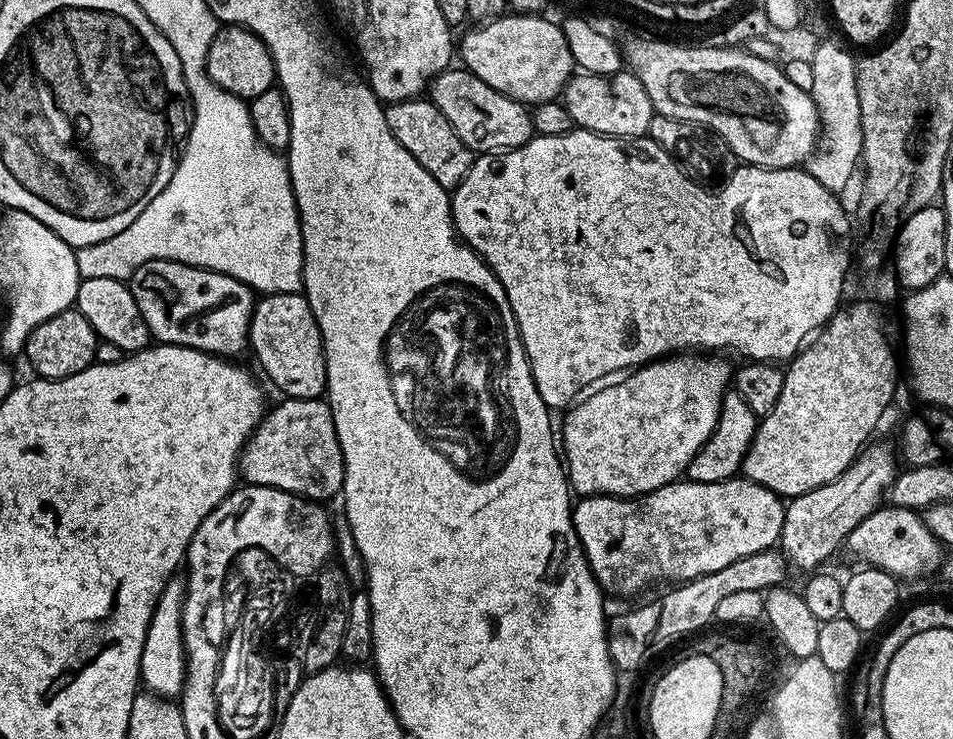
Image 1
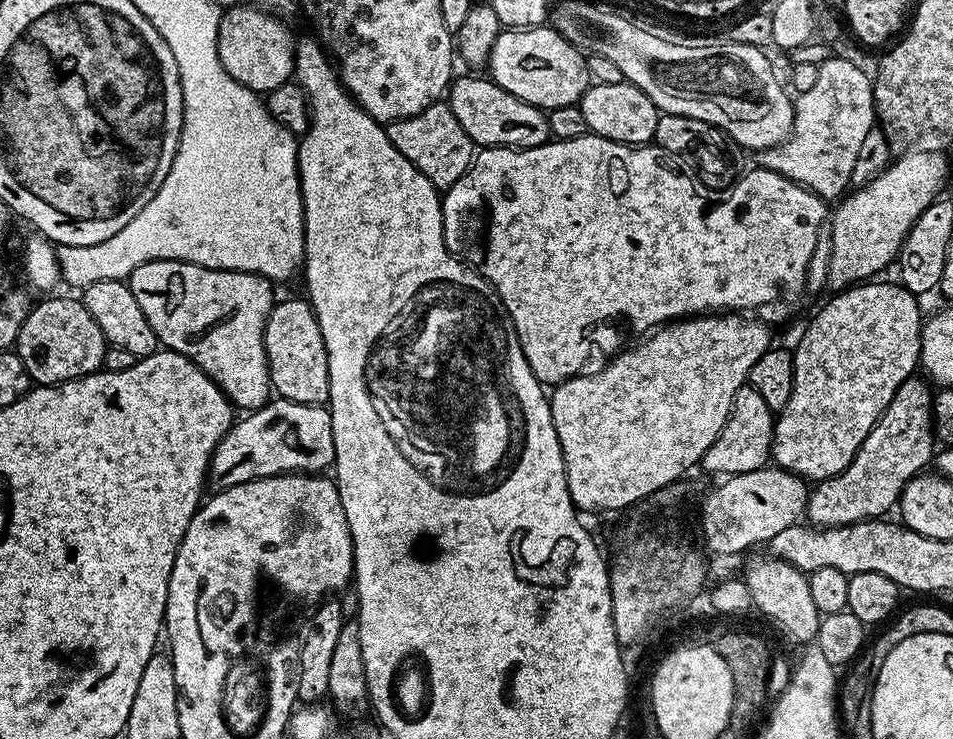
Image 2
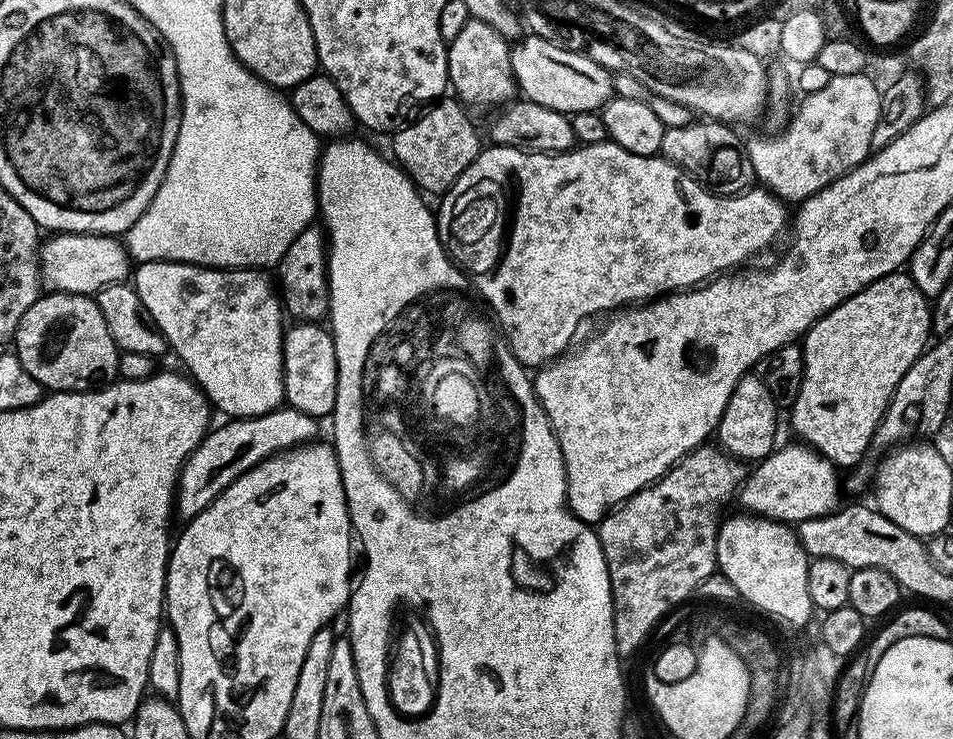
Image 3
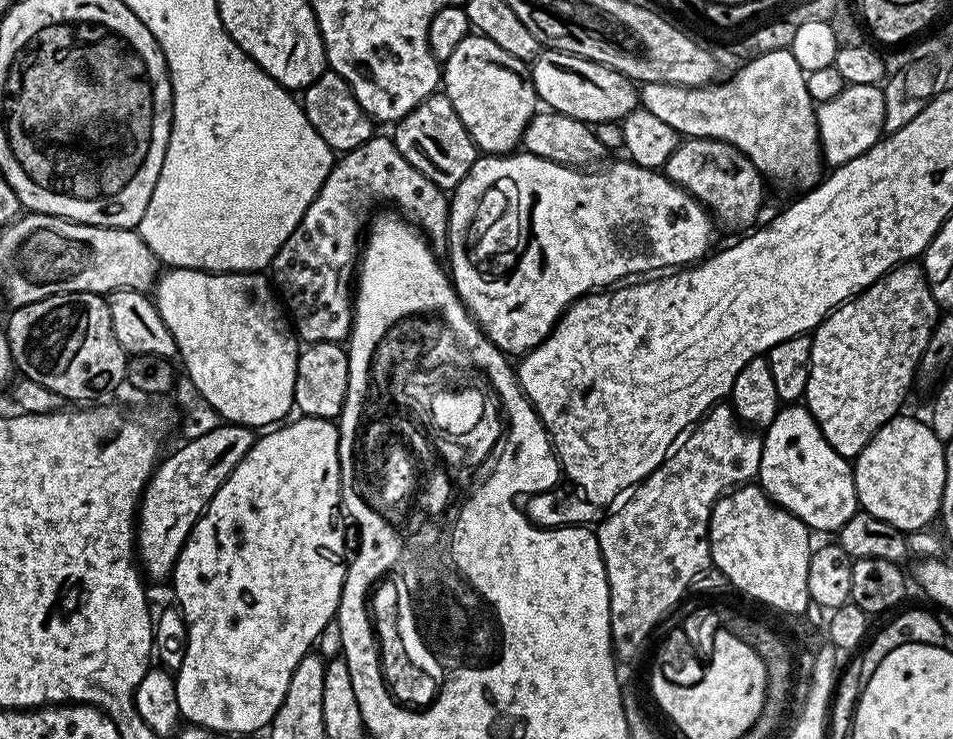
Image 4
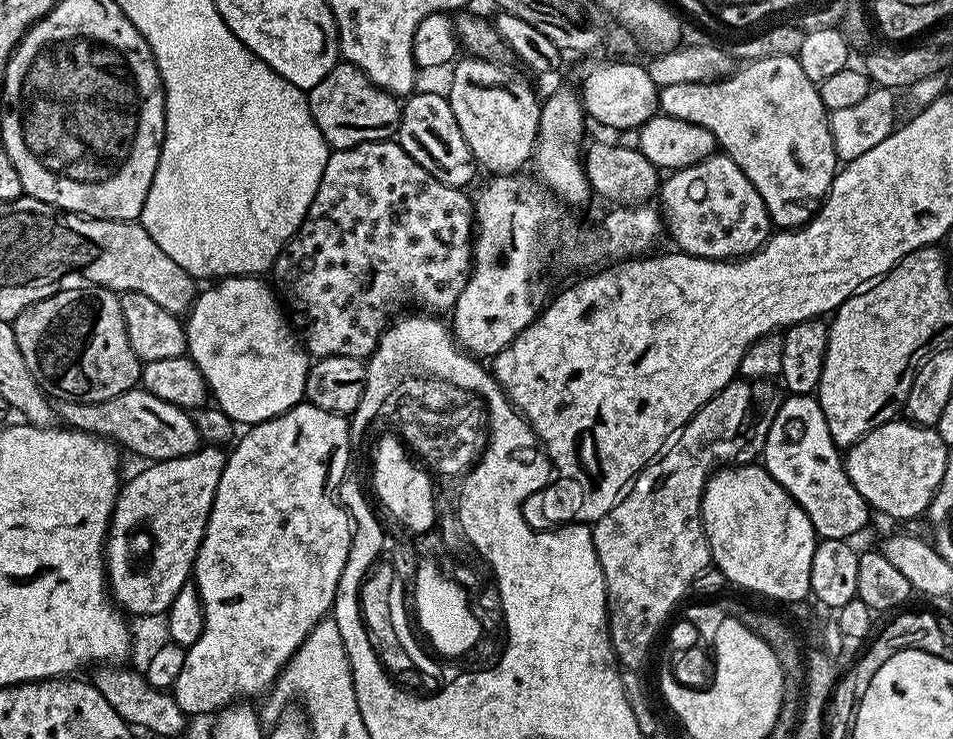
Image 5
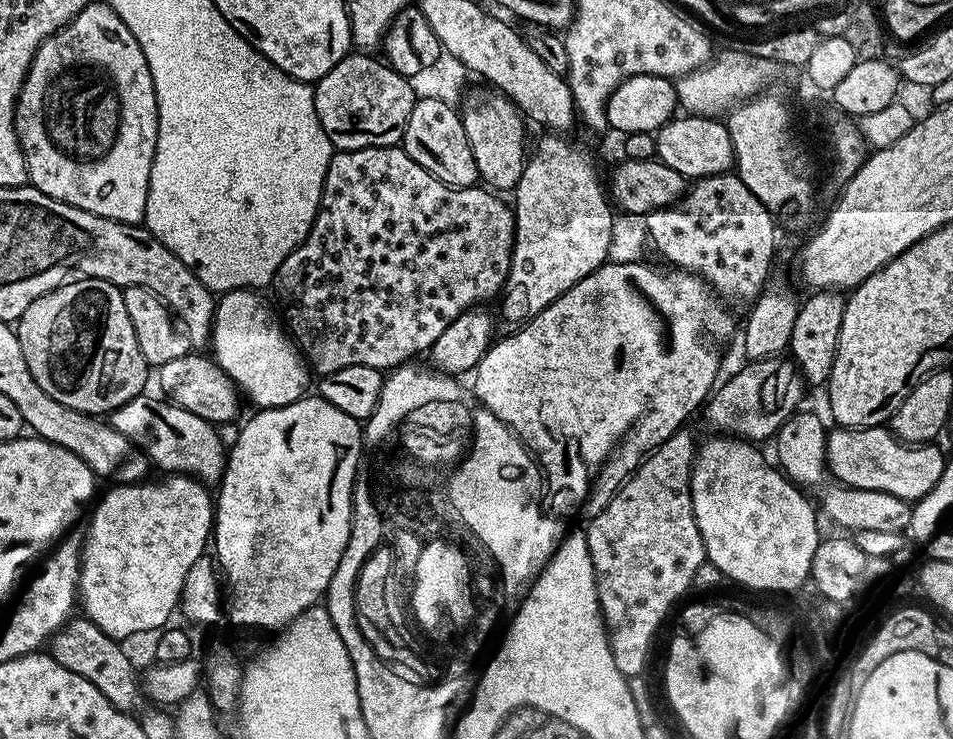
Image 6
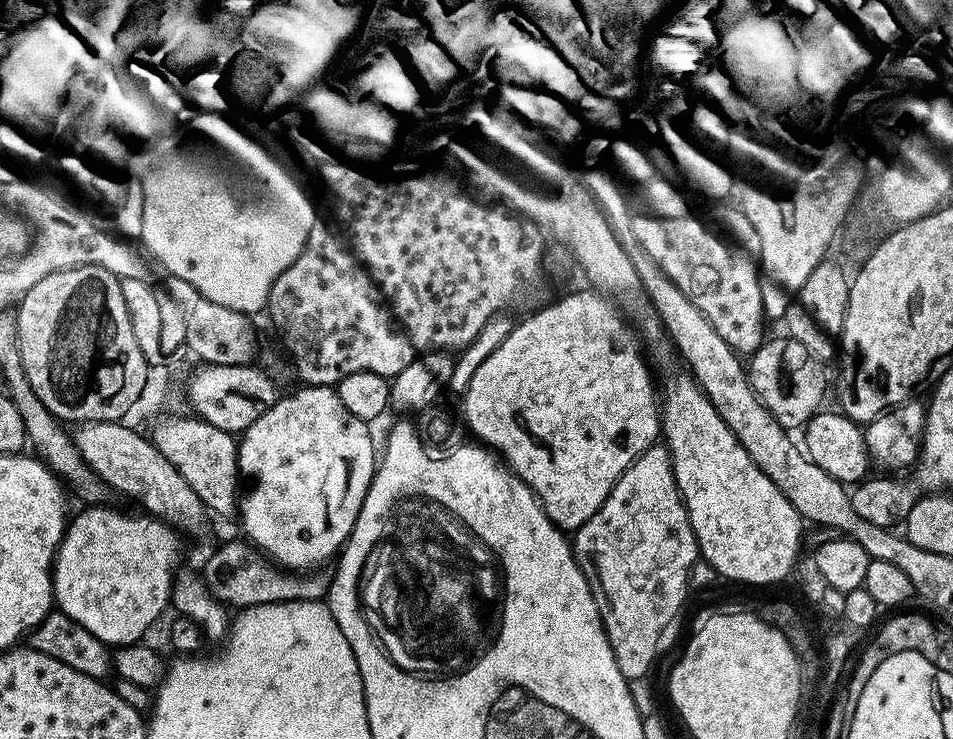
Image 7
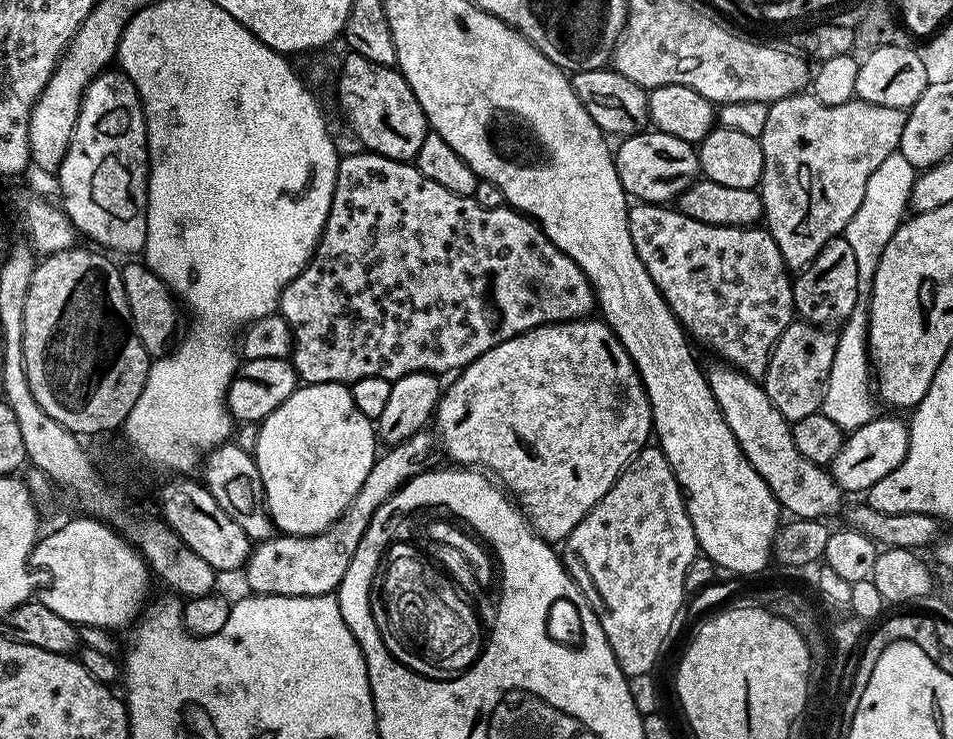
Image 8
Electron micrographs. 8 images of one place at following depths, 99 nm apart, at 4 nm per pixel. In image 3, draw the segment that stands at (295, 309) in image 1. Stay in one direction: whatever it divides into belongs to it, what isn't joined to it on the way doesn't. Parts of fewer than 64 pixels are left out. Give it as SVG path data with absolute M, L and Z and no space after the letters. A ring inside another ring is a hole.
M296 322L284 334L284 400L287 407L302 410L317 418L331 417L338 394L338 358L331 331L316 322Z

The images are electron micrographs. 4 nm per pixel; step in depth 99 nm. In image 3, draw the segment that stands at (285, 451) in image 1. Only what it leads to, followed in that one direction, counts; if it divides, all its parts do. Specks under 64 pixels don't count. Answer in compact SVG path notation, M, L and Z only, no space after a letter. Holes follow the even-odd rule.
M279 406L272 412L261 416L232 418L221 428L213 427L202 442L188 455L184 469L180 471L180 482L176 490L174 508L177 513L184 515L185 521L194 519L230 482L237 480L246 470L258 466L266 458L276 452L283 452L286 448L295 448L317 439L317 417L302 414L302 410Z

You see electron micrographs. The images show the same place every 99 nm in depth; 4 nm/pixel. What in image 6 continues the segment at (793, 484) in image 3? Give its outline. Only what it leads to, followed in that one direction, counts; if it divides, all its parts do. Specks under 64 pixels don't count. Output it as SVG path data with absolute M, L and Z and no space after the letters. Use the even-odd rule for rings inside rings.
M797 410L780 427L779 432L774 437L777 456L775 456L775 459L778 461L784 475L801 489L820 488L819 511L823 515L825 512L829 516L828 520L831 523L838 525L838 527L847 530L849 533L853 534L860 530L907 533L909 531L908 523L912 517L912 504L909 501L902 498L894 498L894 494L886 494L885 492L867 492L857 488L848 488L846 485L830 478L825 461L818 458L816 427L819 424L820 420L814 413Z

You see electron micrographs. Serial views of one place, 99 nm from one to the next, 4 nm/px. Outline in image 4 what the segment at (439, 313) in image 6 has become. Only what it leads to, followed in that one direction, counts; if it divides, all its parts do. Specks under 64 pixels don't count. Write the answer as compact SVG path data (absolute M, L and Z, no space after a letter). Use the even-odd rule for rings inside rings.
M373 134L365 144L343 153L333 163L326 182L322 182L322 190L318 190L314 202L310 202L306 214L302 214L302 222L296 227L294 234L290 234L286 242L282 242L282 250L278 250L270 265L271 283L290 317L296 335L305 345L317 344L323 340L338 344L347 341L352 333L354 292L350 287L350 277L357 271L362 255L362 229L369 223L368 211L375 206L376 200L381 200L382 203L388 204L384 206L391 206L403 213L424 233L433 249L443 249L448 243L450 200L445 189L430 182L430 178L426 178L422 170L414 170L414 166L410 166L410 162L402 158L402 154L389 137L387 140L380 134Z

